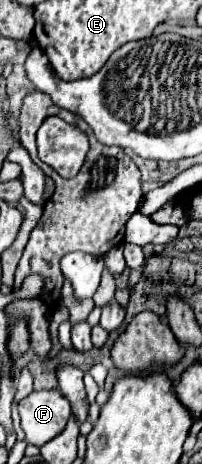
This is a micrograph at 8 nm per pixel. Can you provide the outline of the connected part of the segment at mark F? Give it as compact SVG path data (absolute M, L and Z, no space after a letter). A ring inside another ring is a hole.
M57 389L33 391L19 401L19 417L25 441L41 447L65 429L71 417L71 407Z

